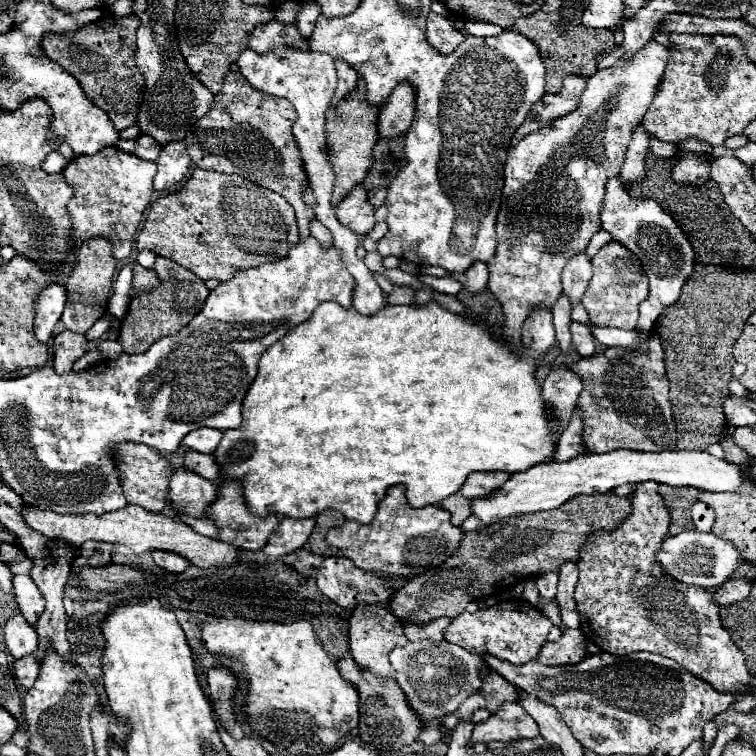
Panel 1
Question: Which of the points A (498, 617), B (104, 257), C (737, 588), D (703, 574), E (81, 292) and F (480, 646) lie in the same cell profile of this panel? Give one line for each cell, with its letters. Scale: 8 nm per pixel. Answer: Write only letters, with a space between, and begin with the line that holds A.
A F
B E
C
D

